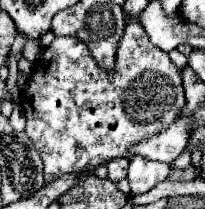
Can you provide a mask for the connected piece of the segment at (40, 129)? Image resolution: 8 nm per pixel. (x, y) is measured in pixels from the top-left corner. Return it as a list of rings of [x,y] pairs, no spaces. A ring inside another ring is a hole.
[[[126,20],[116,70],[112,74],[104,74],[104,70],[92,62],[84,42],[78,38],[60,36],[48,48],[44,48],[42,56],[34,62],[34,72],[20,96],[20,108],[28,120],[26,134],[44,162],[44,182],[52,182],[52,178],[72,170],[86,170],[98,164],[106,164],[112,158],[122,158],[124,150],[128,150],[132,142],[140,142],[140,138],[148,138],[148,134],[156,134],[156,130],[168,128],[174,118],[180,116],[184,104],[186,98],[180,70],[172,64],[168,52],[156,50],[156,46],[148,42],[144,28],[132,20]]]

